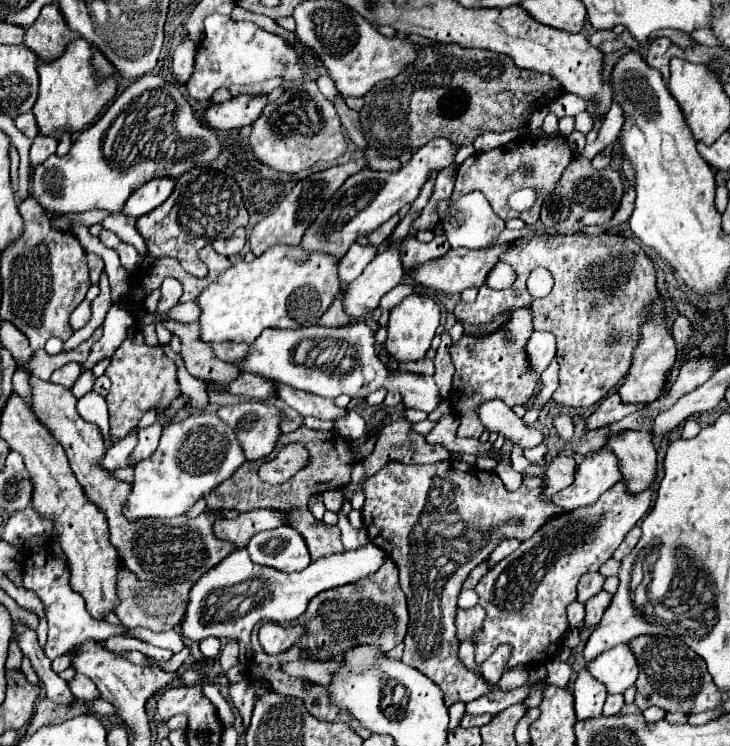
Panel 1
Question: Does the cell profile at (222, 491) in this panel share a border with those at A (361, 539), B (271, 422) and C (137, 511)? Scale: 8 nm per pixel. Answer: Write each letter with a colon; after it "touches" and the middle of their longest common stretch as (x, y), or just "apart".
A: touches (340, 537)
B: touches (269, 455)
C: touches (227, 479)

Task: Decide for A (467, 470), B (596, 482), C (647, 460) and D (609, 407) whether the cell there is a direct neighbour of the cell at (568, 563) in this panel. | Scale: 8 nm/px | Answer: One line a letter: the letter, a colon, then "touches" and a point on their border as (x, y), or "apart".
A: touches (541, 527)
B: touches (595, 501)
C: touches (630, 492)
D: apart

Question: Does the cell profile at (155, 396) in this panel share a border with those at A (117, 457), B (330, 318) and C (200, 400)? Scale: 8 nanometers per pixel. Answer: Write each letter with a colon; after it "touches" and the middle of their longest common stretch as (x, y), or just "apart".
A: touches (125, 435)
B: apart
C: touches (174, 364)

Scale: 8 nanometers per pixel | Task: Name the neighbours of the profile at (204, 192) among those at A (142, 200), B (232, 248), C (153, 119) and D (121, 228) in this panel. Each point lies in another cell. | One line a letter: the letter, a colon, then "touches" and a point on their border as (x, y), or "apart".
A: touches (161, 203)
B: touches (228, 236)
C: touches (189, 170)
D: touches (141, 236)

